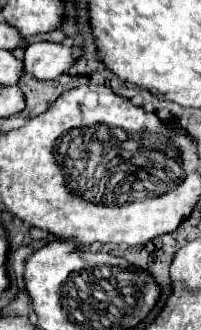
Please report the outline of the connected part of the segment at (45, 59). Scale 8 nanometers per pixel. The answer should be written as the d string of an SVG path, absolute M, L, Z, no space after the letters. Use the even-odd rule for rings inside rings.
M32 43L24 53L24 69L38 79L56 79L66 73L78 55L60 43Z

